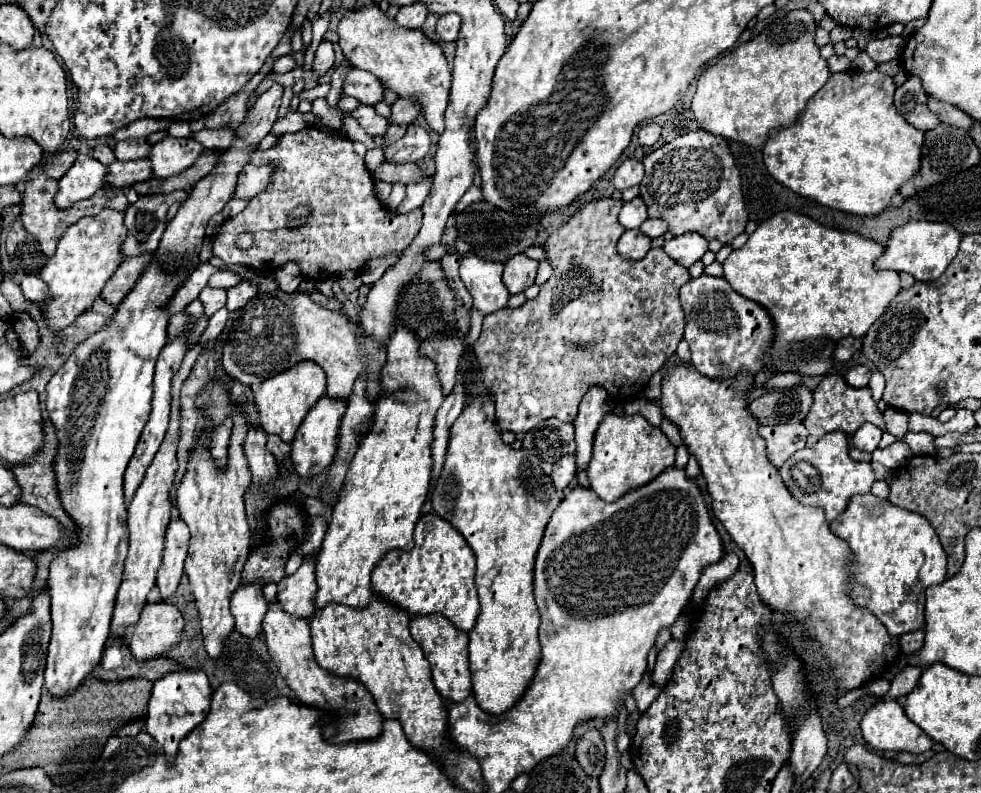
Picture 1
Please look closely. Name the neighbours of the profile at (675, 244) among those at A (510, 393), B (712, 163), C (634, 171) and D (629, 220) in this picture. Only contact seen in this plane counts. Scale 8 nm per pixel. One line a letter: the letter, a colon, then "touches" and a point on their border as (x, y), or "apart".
A: touches (673, 259)
B: touches (694, 232)
C: apart
D: apart

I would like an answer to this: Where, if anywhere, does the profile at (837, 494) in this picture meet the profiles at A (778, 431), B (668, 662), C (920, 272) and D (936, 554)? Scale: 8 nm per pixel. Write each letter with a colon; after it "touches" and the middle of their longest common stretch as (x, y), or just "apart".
A: touches (792, 454)
B: apart
C: apart
D: touches (847, 504)

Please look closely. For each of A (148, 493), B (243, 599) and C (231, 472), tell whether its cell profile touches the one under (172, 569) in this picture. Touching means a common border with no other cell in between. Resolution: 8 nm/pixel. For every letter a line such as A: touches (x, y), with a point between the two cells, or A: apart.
A: touches (163, 549)
B: apart
C: touches (188, 542)

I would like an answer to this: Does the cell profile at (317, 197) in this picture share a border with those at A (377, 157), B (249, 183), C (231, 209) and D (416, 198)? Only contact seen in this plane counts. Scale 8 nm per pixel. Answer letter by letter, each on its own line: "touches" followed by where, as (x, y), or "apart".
A: touches (366, 166)
B: touches (270, 178)
C: touches (239, 212)
D: touches (406, 212)

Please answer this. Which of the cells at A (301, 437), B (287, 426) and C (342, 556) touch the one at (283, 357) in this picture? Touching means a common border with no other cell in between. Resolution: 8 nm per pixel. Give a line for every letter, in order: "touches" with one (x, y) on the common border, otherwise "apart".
A: touches (335, 398)
B: touches (296, 364)
C: touches (380, 375)

